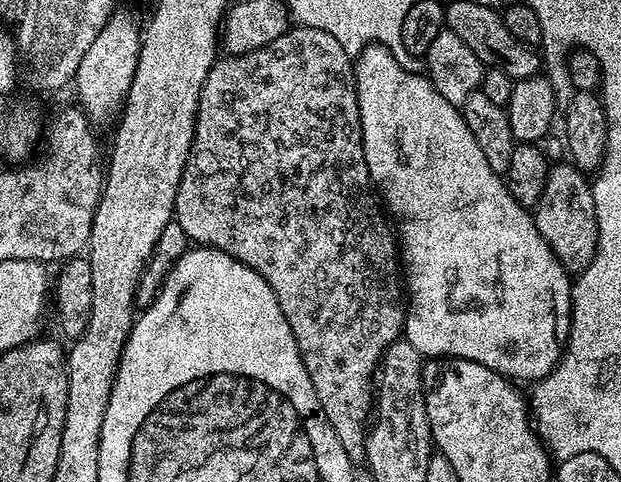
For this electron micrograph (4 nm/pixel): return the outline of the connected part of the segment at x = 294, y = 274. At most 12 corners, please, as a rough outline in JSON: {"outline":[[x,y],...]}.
{"outline":[[353,58],[216,61],[173,220],[273,288],[365,458],[405,330]]}

